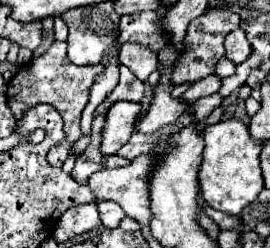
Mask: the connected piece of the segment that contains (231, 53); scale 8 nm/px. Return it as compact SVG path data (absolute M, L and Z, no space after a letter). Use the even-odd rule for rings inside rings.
M242 28L232 30L232 34L226 38L224 46L226 46L226 58L232 60L236 66L242 64L250 56L250 50L252 50Z

